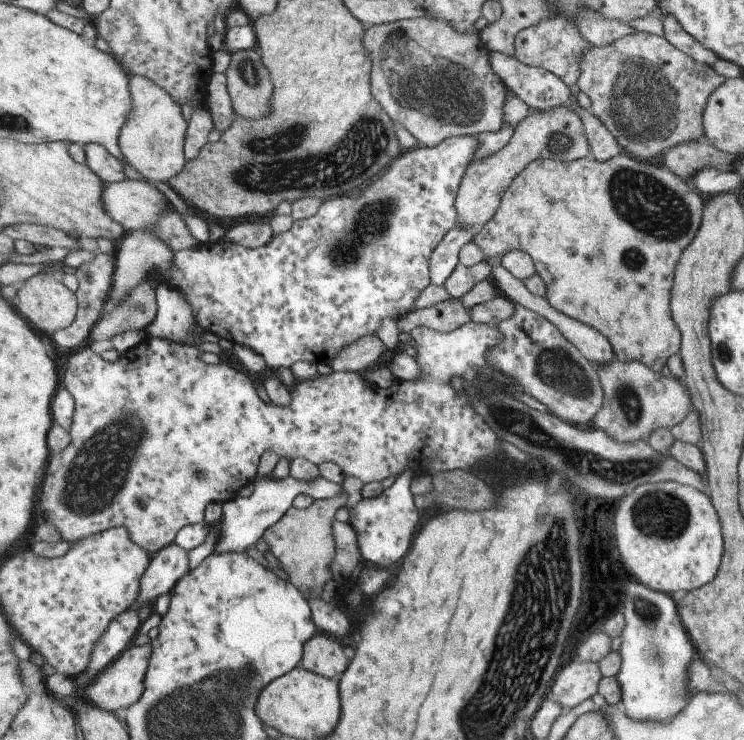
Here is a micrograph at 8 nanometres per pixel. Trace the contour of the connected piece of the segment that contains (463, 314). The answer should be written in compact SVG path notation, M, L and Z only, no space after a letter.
M449 299L435 306L407 313L399 318L398 327L403 334L412 333L419 327L448 333L471 320L472 310L467 308L461 299Z

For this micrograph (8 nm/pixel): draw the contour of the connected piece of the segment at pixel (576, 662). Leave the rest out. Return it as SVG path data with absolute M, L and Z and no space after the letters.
M575 658L557 674L549 699L560 702L565 710L575 708L598 693L603 677L600 663Z

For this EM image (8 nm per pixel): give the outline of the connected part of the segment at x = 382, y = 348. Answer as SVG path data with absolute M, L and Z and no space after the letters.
M367 335L344 346L330 362L335 372L369 371L372 362L381 362L388 348L379 335Z

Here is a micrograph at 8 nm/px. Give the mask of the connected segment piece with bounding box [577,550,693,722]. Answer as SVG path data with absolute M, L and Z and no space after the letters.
M581 550L581 562L585 566L585 590L583 604L577 616L626 616L626 627L622 632L620 653L622 656L621 670L618 674L621 683L623 700L621 706L631 717L640 721L672 721L677 713L687 704L685 684L687 684L687 664L693 656L691 642L685 636L680 615L671 595L653 590L637 579L627 584L627 565L621 558L619 550Z

